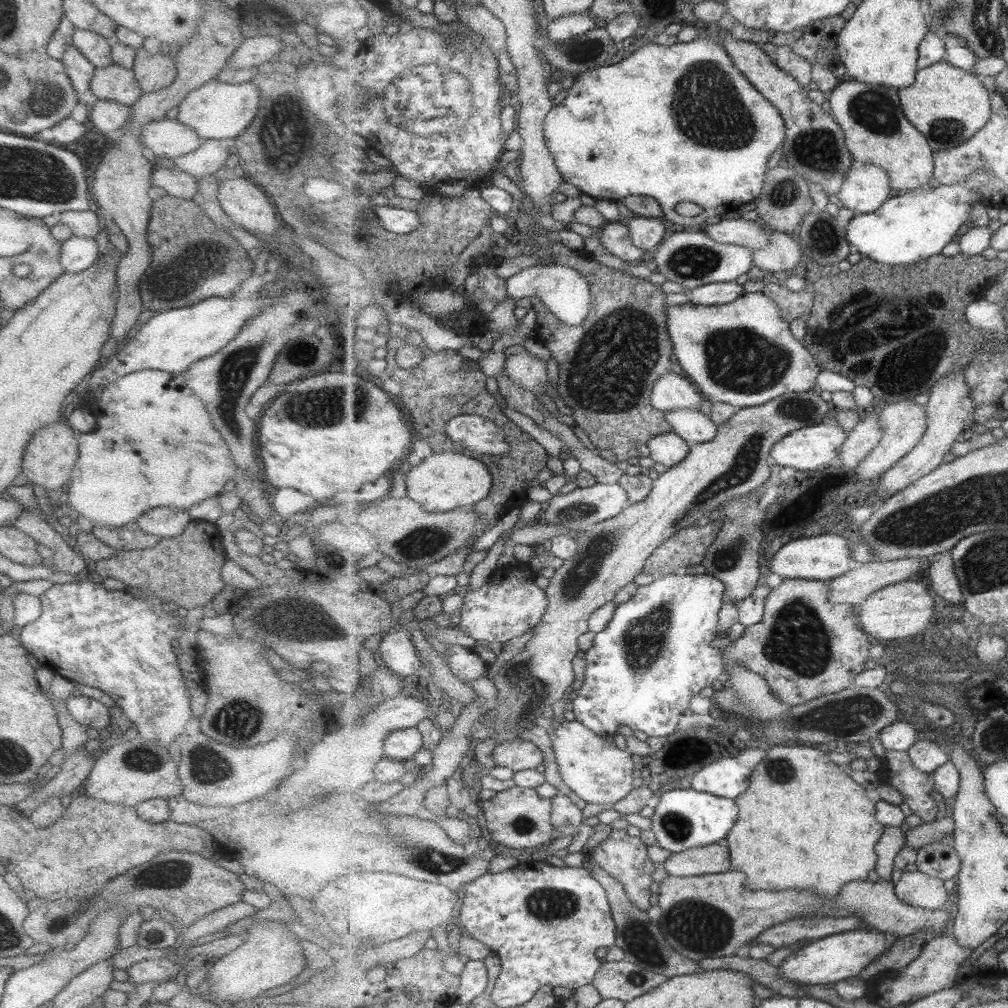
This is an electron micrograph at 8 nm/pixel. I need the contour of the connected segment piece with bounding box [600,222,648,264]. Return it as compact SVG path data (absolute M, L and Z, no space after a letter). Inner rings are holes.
M611 223L604 230L600 238L602 244L615 256L629 264L636 264L648 254L646 249L634 245L632 233L629 226L624 224Z

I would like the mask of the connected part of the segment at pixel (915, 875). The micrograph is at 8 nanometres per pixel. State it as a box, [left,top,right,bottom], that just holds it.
[897,870,950,909]

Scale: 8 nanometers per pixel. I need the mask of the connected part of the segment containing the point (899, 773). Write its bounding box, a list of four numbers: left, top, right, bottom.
[879,750,942,823]

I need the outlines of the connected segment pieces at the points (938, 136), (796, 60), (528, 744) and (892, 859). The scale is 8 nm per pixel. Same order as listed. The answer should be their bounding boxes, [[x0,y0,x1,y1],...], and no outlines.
[[900,60,993,153],[762,40,814,87],[494,738,544,772],[877,827,908,880]]

